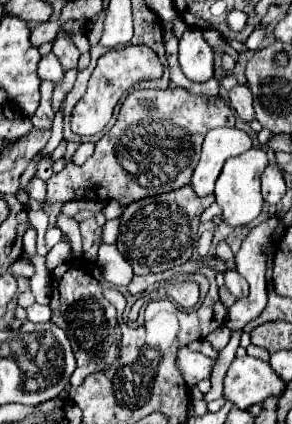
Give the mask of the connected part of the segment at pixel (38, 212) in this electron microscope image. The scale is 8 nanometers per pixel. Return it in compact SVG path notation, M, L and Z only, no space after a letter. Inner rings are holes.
M29 198L29 202L27 202L27 212L29 212L29 222L31 222L31 226L33 226L35 232L37 232L37 252L39 252L41 256L47 256L47 254L49 254L49 248L47 248L47 244L45 244L47 214L45 214L43 206L41 206L37 200L33 200L33 198Z

